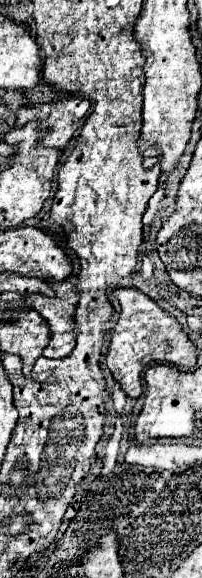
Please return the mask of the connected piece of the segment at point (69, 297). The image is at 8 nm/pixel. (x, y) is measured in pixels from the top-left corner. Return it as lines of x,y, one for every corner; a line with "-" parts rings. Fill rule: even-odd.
44,280
52,286
54,298
48,296
30,296
30,306
38,310
38,314
50,326
50,342
44,348
46,358
64,358
72,352
76,344
76,326
74,326
74,308
78,304
76,286
64,286
64,282

